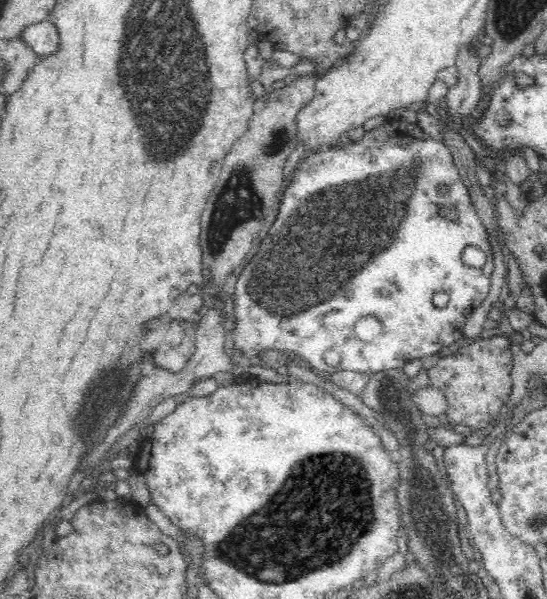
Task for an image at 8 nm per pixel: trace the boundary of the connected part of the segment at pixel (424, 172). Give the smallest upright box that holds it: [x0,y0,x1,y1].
[230,118,495,374]

